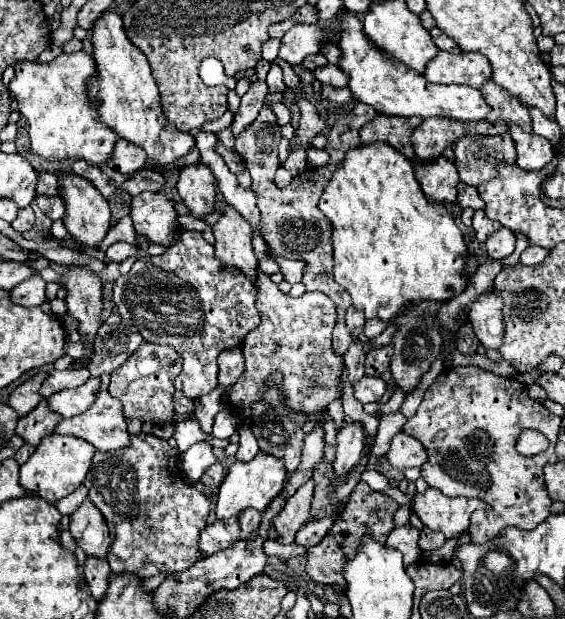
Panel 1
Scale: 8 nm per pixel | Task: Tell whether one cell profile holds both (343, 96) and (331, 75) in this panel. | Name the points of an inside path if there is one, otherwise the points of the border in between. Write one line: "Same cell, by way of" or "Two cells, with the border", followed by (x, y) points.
Two cells, with the border (323, 86), (331, 85), (335, 88), (342, 88), (348, 86)

